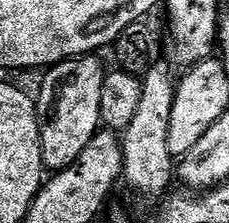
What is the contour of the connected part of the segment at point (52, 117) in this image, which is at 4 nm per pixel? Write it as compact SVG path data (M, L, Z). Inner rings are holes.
M97 54L77 55L74 59L60 61L54 67L45 72L42 79L42 88L36 94L36 106L38 108L38 132L40 133L40 153L42 165L47 172L57 173L68 169L88 149L92 137L98 134L103 126L100 117L100 89L104 89L104 77L107 68L102 67Z

